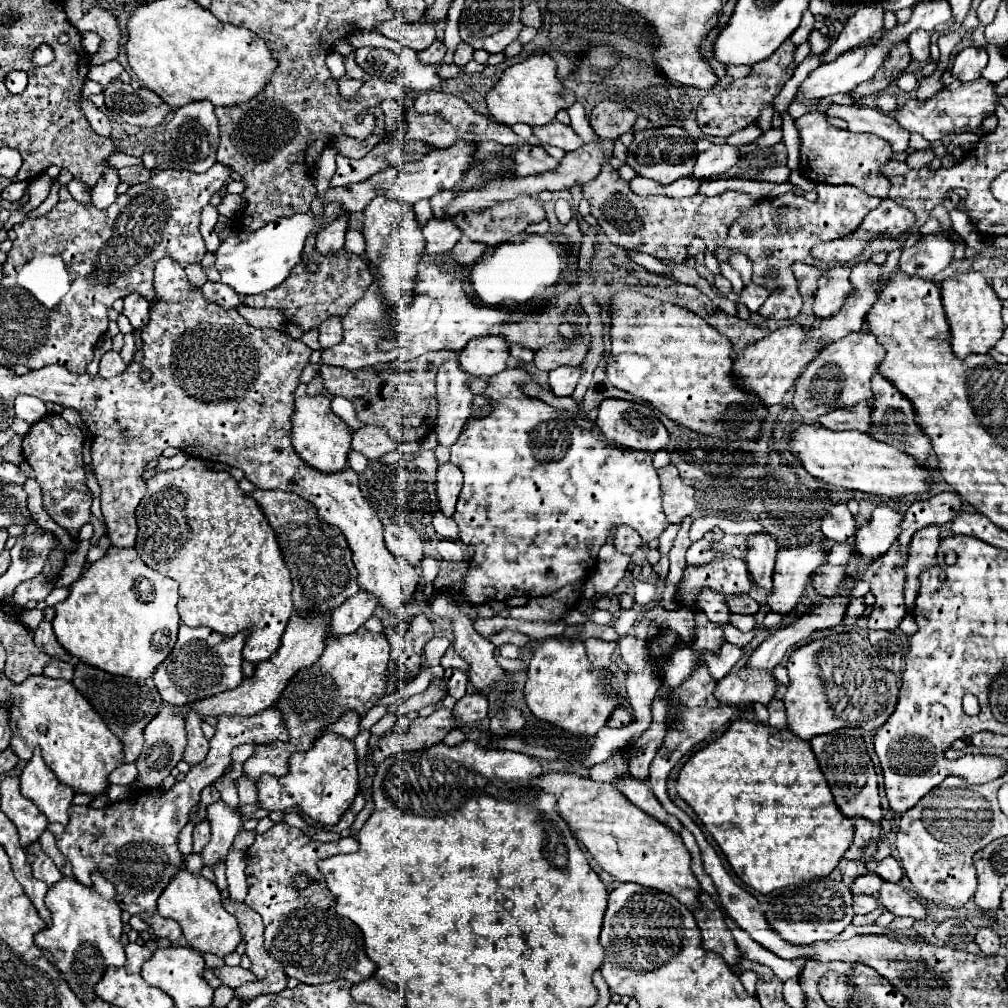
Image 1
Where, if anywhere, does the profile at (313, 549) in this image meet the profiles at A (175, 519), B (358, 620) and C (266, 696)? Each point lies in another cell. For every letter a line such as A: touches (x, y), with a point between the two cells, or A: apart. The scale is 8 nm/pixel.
A: touches (278, 545)
B: touches (343, 603)
C: touches (319, 613)

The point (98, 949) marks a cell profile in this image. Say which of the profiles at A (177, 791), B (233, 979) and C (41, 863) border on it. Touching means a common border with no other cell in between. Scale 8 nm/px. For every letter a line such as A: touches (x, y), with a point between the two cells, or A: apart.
A: touches (106, 879)
B: apart
C: touches (56, 882)

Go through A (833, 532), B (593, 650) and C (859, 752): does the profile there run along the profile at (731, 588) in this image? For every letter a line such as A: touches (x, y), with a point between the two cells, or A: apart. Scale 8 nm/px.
A: apart
B: apart
C: apart

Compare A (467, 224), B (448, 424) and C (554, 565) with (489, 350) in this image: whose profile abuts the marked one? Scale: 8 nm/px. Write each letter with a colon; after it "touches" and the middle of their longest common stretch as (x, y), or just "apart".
A: apart
B: touches (460, 367)
C: touches (499, 373)

